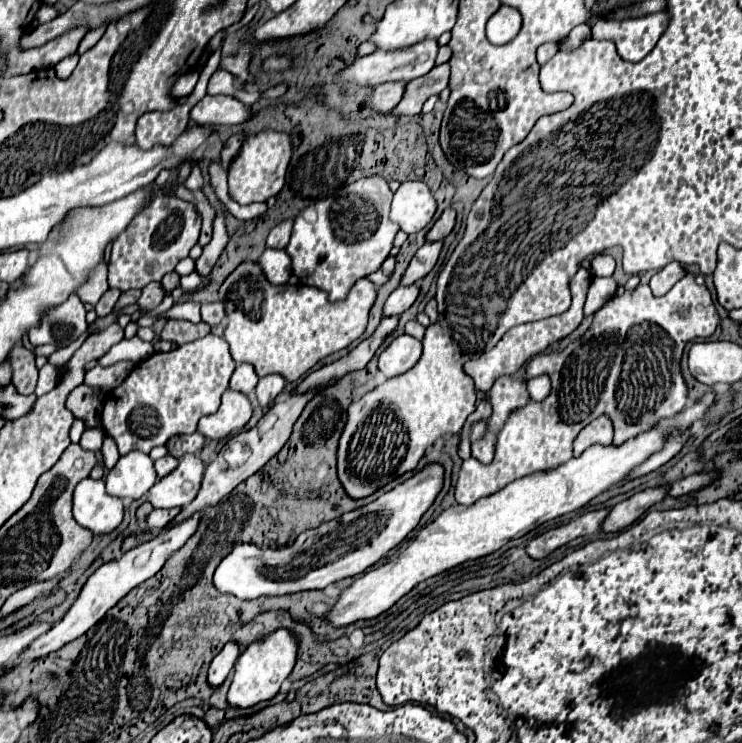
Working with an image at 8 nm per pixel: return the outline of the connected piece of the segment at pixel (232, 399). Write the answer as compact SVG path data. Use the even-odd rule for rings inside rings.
M228 389L222 395L222 405L216 413L202 417L198 423L198 431L208 439L224 439L234 431L244 429L244 425L252 417L252 405L248 397L238 391Z

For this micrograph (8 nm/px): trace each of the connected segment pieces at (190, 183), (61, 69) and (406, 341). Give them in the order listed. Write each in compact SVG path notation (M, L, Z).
M192 165L192 171L190 171L188 179L184 181L184 185L186 185L188 189L200 189L200 187L204 185L204 177L202 177L198 165Z
M75 53L74 55L66 57L58 64L56 64L54 70L58 78L67 79L76 68L79 58L80 56L78 53Z
M400 335L386 347L378 359L378 367L386 379L410 371L422 355L422 343L410 335Z

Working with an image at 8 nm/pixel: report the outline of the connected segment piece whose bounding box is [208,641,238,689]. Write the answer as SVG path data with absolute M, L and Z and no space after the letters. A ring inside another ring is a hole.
M232 641L226 643L224 649L216 655L216 659L210 663L210 669L208 669L208 685L212 689L220 687L226 681L230 669L234 667L236 657L238 657L238 645Z

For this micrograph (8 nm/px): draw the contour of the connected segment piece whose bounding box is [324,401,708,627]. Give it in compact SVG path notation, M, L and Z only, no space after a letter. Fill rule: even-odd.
M704 401L688 403L684 407L684 411L678 413L676 417L660 421L652 431L646 431L646 433L638 435L636 439L626 441L620 447L592 445L580 457L570 459L568 463L560 465L558 469L518 479L518 481L506 485L496 495L480 499L474 505L468 505L468 507L454 505L454 507L442 511L430 525L420 529L416 539L404 551L394 555L388 563L372 567L370 571L362 573L362 577L354 579L354 583L348 585L340 593L338 601L326 613L324 619L332 627L348 627L356 621L376 619L378 615L386 613L400 597L404 597L408 591L412 591L418 583L422 583L430 577L436 577L444 571L450 571L466 561L486 557L486 555L498 551L508 541L524 537L526 533L530 533L538 525L584 507L590 499L594 499L602 491L616 485L636 465L640 465L654 451L658 451L664 445L664 439L662 439L664 429L668 429L668 427L686 429L694 421L702 419L706 411L708 411L708 407L704 405Z

